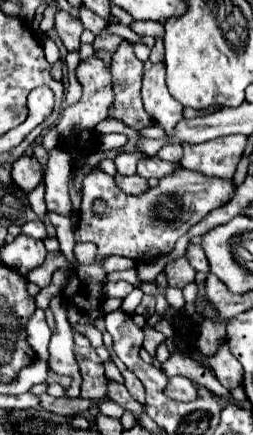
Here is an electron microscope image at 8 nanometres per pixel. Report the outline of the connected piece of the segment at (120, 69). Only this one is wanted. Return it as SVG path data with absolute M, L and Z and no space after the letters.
M122 42L116 54L112 56L110 74L114 86L114 114L112 118L120 118L126 126L134 130L142 130L154 124L154 120L146 114L140 98L140 82L142 82L144 64L134 56L132 42Z

